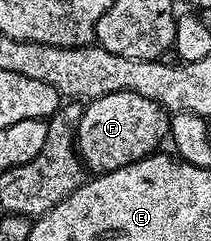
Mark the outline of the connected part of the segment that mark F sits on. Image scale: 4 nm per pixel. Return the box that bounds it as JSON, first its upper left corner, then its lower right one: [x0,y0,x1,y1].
[77,92,171,174]

